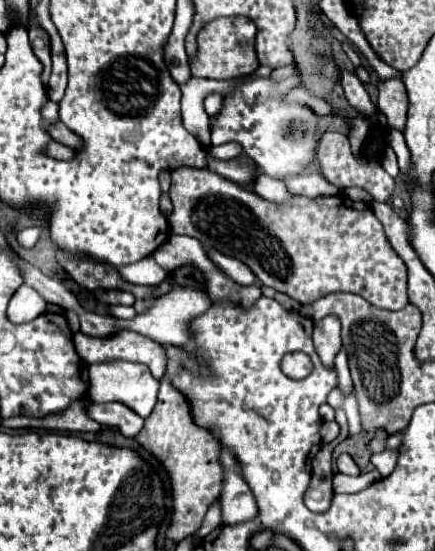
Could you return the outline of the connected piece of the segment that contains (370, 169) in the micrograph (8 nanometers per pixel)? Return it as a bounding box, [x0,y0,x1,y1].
[318,124,396,202]

